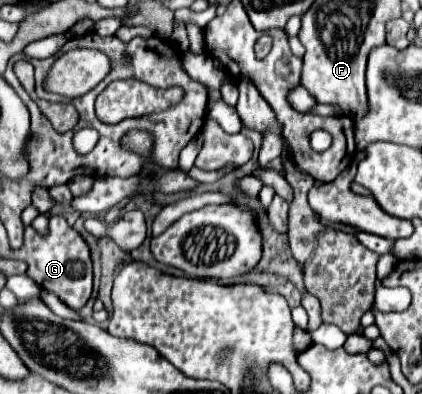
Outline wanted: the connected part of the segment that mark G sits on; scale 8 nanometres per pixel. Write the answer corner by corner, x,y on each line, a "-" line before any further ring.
49,216
49,234
41,236
33,226
25,226
25,242
17,250
21,260
27,262
27,276
37,282
39,288
57,294
69,308
81,310
93,292
93,264
91,250
83,236
67,224
63,216

